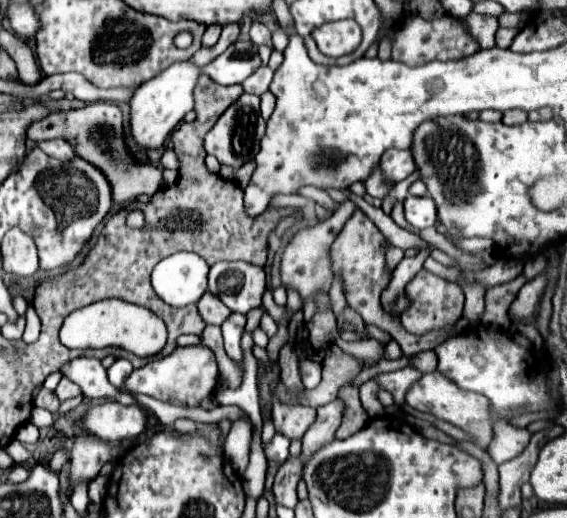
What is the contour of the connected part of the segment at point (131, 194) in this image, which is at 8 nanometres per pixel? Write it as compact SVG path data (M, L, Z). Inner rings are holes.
M93 102L85 108L69 110L65 114L49 114L41 118L39 122L31 122L31 126L27 128L27 136L35 142L55 140L55 138L67 140L75 148L75 154L99 166L99 170L107 174L113 188L115 204L125 204L129 200L135 200L139 194L155 194L161 186L159 168L149 164L147 166L137 164L131 158L131 154L127 154L127 148L123 142L123 116L121 116L121 110L111 102Z

